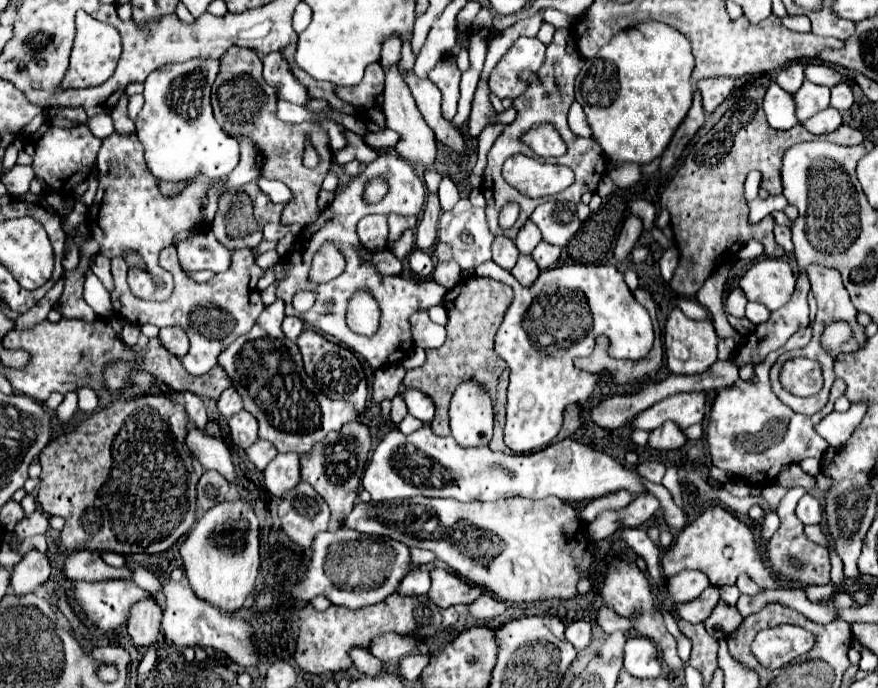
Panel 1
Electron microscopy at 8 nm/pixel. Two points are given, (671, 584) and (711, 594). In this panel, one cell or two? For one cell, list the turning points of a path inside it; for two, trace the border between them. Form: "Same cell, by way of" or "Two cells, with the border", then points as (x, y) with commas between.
Two cells, with the border (674, 604), (692, 601), (693, 599), (699, 597), (699, 595), (702, 595), (703, 591), (710, 586)

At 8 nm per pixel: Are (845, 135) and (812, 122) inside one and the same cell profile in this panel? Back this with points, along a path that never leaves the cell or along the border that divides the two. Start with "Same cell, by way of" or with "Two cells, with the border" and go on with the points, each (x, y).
Two cells, with the border (821, 138), (822, 136), (827, 136), (829, 133), (836, 131), (839, 128), (839, 125), (842, 125), (842, 123)

